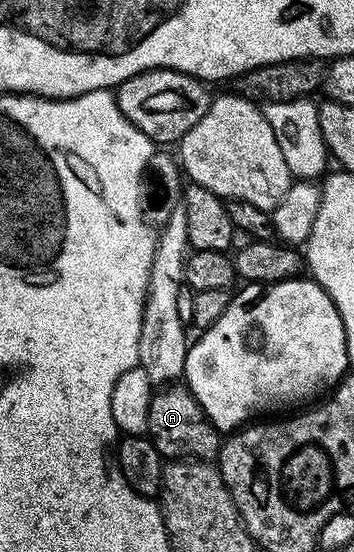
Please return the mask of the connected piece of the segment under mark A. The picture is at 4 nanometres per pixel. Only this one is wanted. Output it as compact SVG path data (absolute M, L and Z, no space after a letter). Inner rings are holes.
M165 385L153 394L150 401L150 421L146 432L147 438L151 439L154 449L165 460L175 461L177 459L202 459L212 461L219 456L220 444L222 442L221 432L217 431L215 423L208 419L208 414L198 405L194 393L184 385Z

